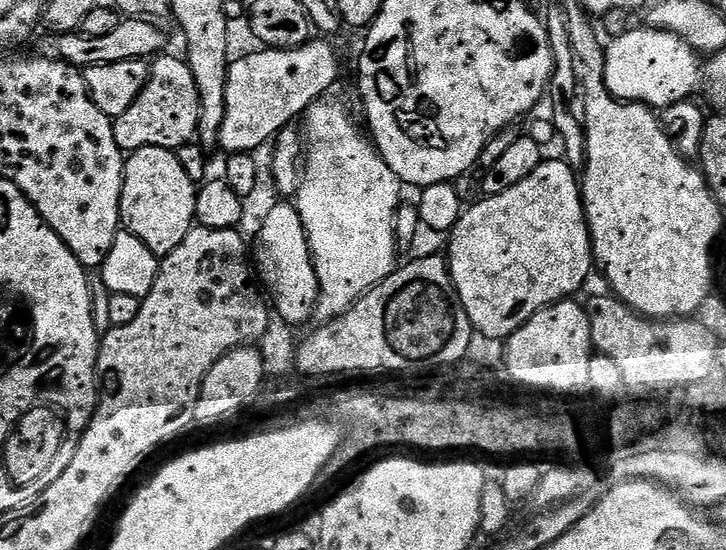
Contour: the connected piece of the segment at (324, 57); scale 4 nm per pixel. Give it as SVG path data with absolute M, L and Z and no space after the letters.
M313 38L307 44L298 46L297 48L270 48L267 46L261 47L261 52L248 52L245 56L240 56L231 61L228 65L228 77L226 78L226 116L222 118L222 130L220 131L219 147L225 148L225 153L235 154L238 152L247 152L251 154L256 146L260 146L262 142L267 140L275 140L285 128L295 125L296 119L303 117L308 111L308 107L316 103L317 100L327 97L328 92L336 84L336 79L340 76L340 56L336 53L336 48L331 44L331 39L328 38Z

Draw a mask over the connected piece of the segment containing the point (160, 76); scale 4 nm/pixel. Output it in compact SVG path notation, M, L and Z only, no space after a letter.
M161 54L151 61L148 81L134 98L126 114L115 117L112 129L114 142L121 152L131 154L143 148L171 148L193 143L198 136L200 99L198 86L194 86L194 74L190 74L187 59Z

